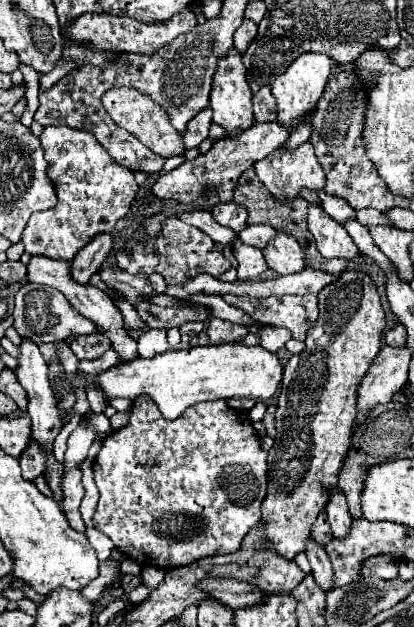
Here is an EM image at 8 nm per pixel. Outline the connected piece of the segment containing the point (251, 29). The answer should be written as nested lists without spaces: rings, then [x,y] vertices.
[[[243,19],[241,27],[235,31],[235,37],[233,37],[233,39],[235,39],[235,41],[233,41],[235,49],[237,49],[239,53],[245,53],[249,41],[251,41],[255,35],[257,35],[257,25],[255,25],[251,19]]]

